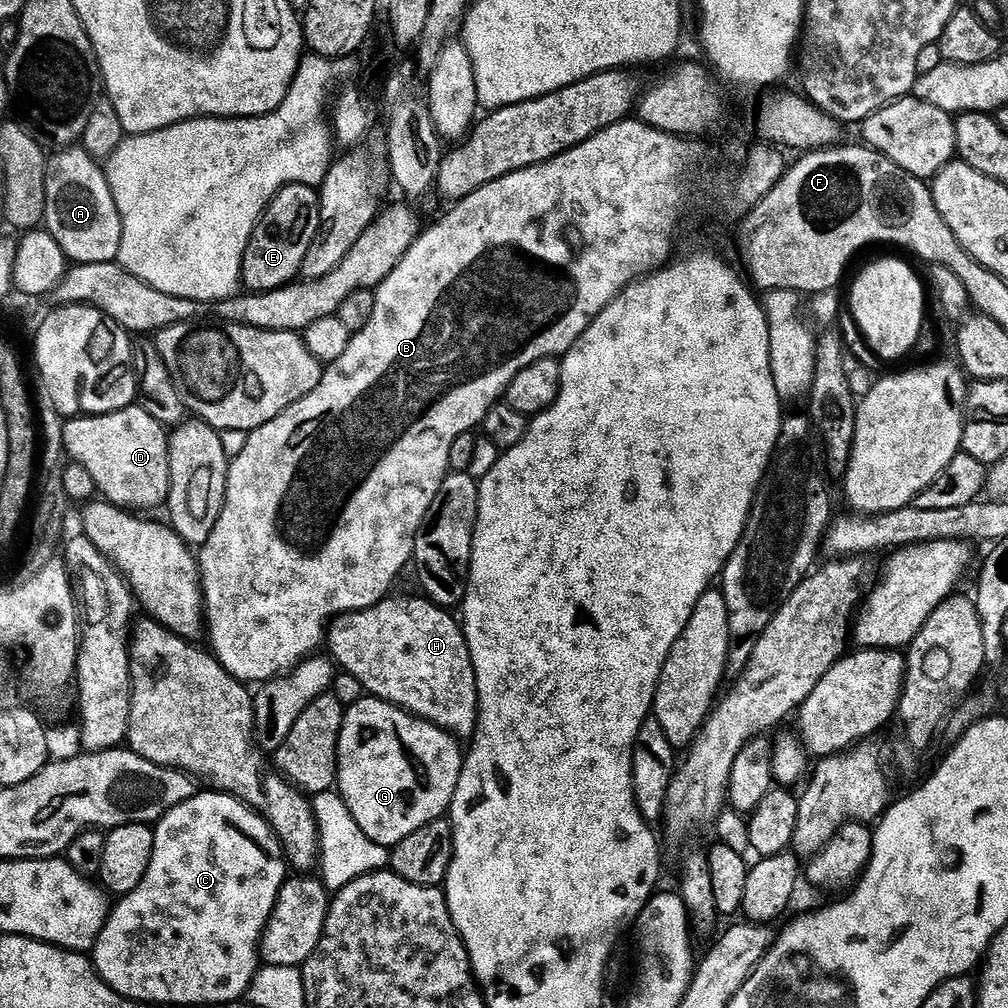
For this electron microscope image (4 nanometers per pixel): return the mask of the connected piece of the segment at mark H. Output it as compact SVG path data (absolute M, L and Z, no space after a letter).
M424 599L417 604L388 602L363 614L343 617L336 636L336 660L368 691L365 693L369 697L402 706L412 704L412 708L421 708L435 718L436 700L440 704L477 700L476 671L457 617L455 620L448 613L451 611Z

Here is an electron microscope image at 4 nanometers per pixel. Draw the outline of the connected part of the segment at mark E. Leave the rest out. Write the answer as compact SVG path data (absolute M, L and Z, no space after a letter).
M291 184L273 198L244 255L243 283L253 293L272 292L293 283L320 235L320 193L311 184Z

